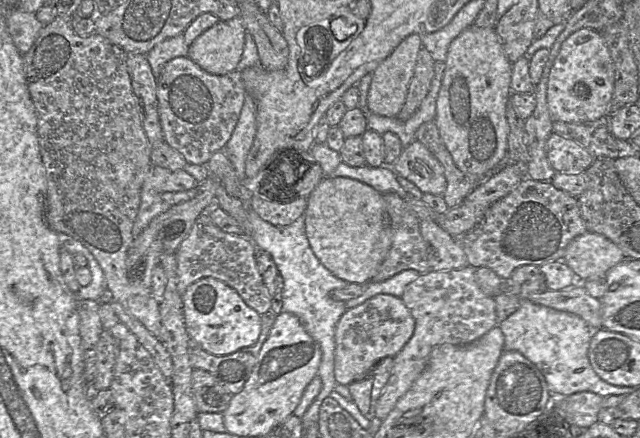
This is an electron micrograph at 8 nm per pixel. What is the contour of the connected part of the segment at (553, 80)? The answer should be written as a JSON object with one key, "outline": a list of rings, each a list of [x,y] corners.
{"outline":[[[582,28],[561,45],[549,73],[547,105],[552,121],[583,123],[610,113],[614,90],[614,65],[600,31]]]}

